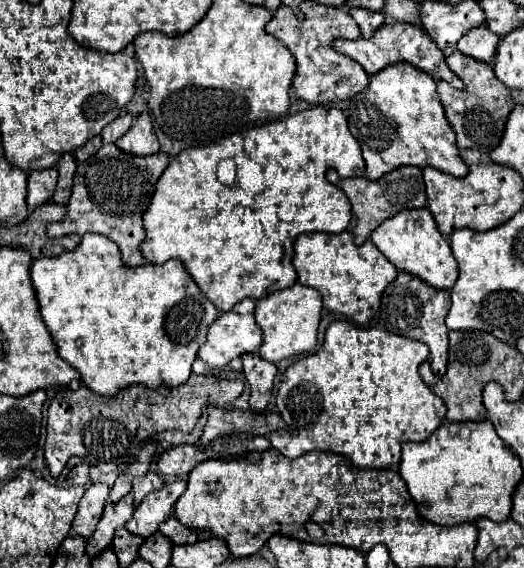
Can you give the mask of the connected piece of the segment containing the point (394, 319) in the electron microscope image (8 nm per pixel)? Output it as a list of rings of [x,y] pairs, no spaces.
[[[399,273],[399,277],[385,289],[381,309],[375,317],[377,327],[391,331],[401,337],[409,337],[415,341],[421,341],[429,347],[431,351],[431,369],[435,375],[443,375],[447,369],[447,327],[445,327],[445,317],[451,307],[451,295],[449,291],[435,289],[421,281],[419,277],[411,273]]]

